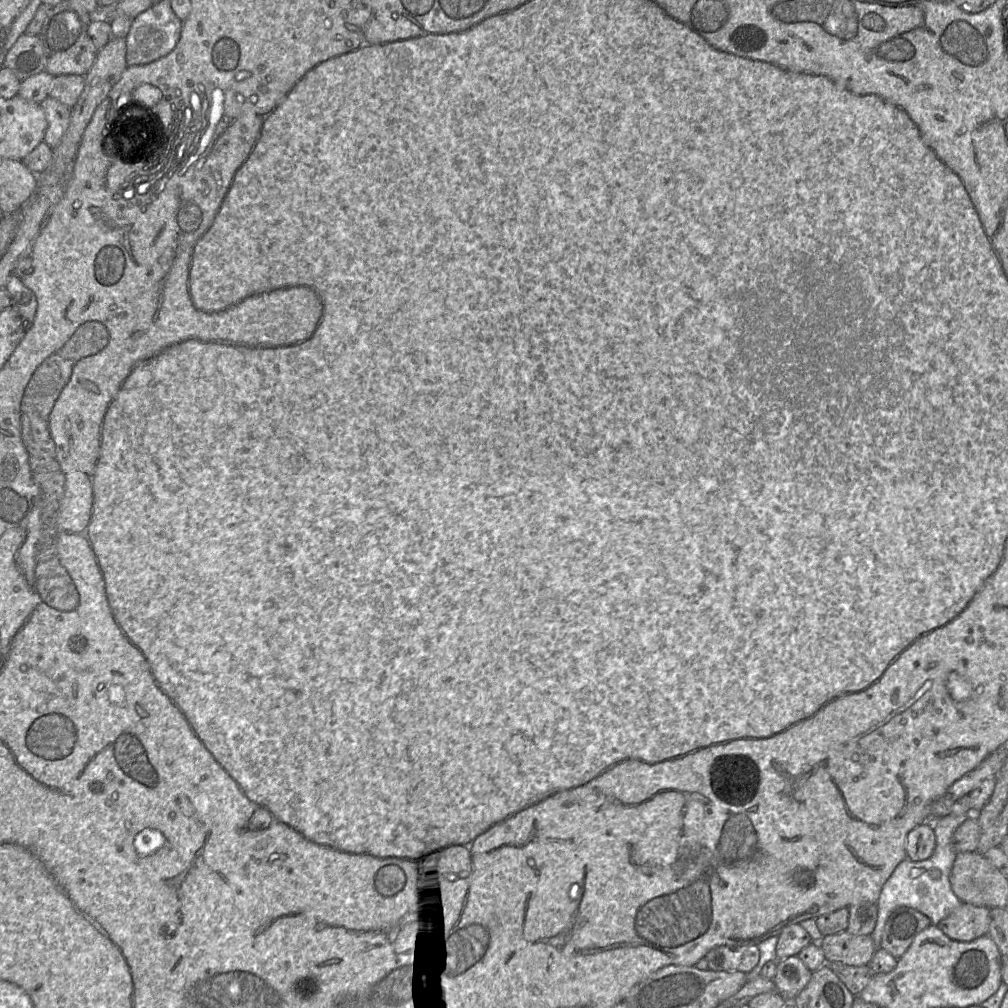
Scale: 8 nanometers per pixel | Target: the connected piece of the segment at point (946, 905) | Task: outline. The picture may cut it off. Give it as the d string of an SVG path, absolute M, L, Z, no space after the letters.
M949 813L944 817L932 818L929 822L932 822L935 834L933 854L923 861L911 861L909 859L901 861L888 878L876 903L878 918L873 937L876 948L879 948L886 921L895 909L899 907L913 908L926 915L933 925L937 925L961 905L962 902L954 894L950 884L950 875L957 854L953 846L953 835L968 816L968 814L953 815Z

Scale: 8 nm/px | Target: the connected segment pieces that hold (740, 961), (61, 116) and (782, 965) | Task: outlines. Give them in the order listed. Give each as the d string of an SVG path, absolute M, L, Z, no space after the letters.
M720 945L711 949L705 958L713 971L741 971L749 973L759 962L757 945Z
M48 96L40 103L47 120L43 141L54 149L64 136L70 122L71 108Z
M789 956L777 962L776 974L773 978L776 992L787 1003L793 1003L795 997L806 987L812 971L797 956Z

